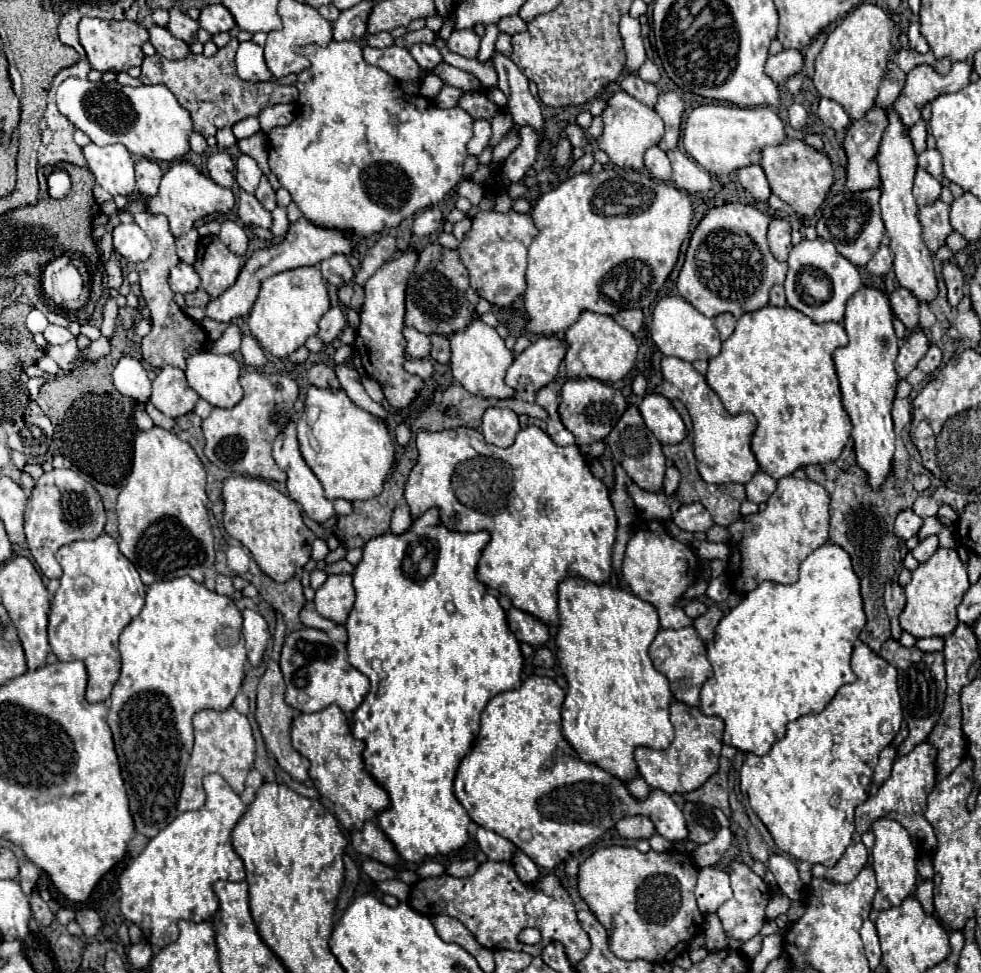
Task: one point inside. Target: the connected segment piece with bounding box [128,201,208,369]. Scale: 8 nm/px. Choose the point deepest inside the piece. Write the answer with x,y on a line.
174,337

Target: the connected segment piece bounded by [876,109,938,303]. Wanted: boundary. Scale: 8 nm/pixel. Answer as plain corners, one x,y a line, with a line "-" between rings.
890,109
888,111
888,127
882,135
876,163
880,171
880,209
882,209
882,221
886,227
886,235
890,239
890,249
894,251
894,271
896,279
902,287
908,287
920,301
930,303
938,295
936,287
936,275
932,265
932,255
928,247
922,241
922,227
918,221
918,205
912,197
912,181
916,173
916,151
910,139
910,133
906,125
900,121
900,115

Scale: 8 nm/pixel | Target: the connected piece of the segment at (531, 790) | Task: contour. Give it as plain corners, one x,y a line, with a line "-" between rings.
532,675
520,685
520,689
500,693
488,701
482,713
478,741
474,749
462,759
454,781
454,793
472,821
510,839
538,867
544,869
556,867
568,855
590,845
594,839
598,839
602,833
612,829
622,817
628,815
648,815
656,823
658,833
668,841
688,839
686,819
670,795
666,795
664,791
652,791
648,799
636,801
622,781
596,765
584,763
576,755
576,751
562,737
560,731
562,703
564,691
554,683
554,679
540,675

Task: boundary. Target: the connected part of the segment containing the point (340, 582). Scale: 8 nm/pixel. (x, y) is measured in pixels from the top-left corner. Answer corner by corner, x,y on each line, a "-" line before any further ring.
328,575
324,585
316,589
316,611
336,623
346,623
354,603
352,575

